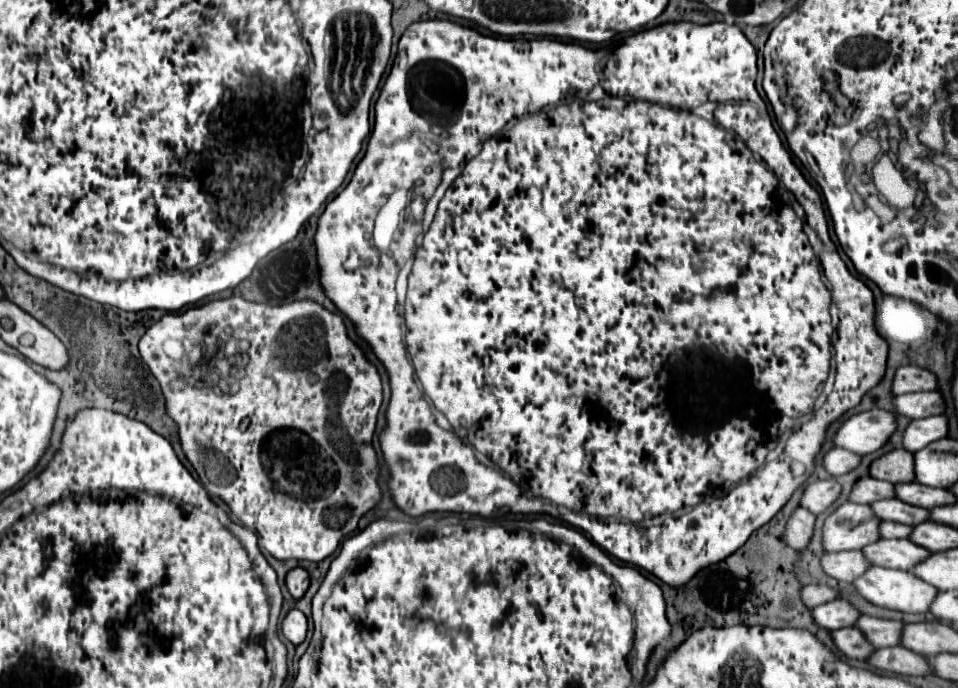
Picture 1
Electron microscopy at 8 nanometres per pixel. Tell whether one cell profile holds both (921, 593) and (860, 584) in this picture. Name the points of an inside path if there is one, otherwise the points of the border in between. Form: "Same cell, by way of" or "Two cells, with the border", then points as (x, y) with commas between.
Same cell, by way of (883, 599)

